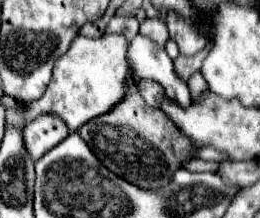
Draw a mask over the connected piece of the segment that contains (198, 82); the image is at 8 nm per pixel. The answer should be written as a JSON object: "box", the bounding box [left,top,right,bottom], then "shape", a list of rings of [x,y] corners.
{"box":[188,73,208,101],"shape":[[[196,73],[196,75],[188,81],[188,87],[193,101],[200,99],[200,97],[202,97],[202,93],[204,93],[204,91],[208,91],[206,81],[204,81],[204,77],[202,77],[200,73]]]}

